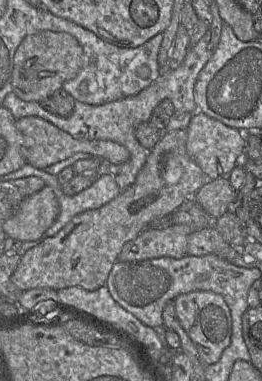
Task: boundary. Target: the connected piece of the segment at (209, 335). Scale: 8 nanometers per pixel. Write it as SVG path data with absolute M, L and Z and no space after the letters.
M197 290L178 295L173 300L176 316L198 350L204 365L217 362L223 350L230 344L232 319L228 305L220 294Z

